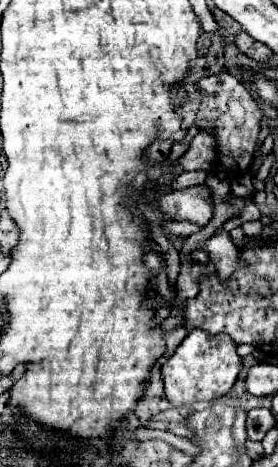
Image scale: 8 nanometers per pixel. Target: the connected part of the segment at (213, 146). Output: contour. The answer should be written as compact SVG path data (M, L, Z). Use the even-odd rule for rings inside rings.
M199 132L181 158L185 170L211 170L217 160L217 140L211 132Z

